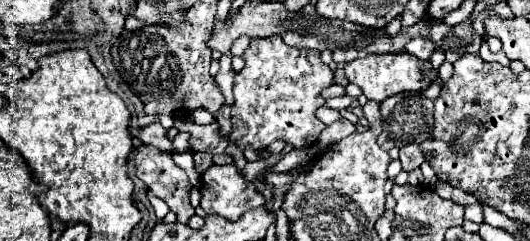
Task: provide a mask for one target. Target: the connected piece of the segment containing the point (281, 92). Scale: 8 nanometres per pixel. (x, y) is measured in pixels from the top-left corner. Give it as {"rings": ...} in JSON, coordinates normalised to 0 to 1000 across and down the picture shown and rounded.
{"rings":[[[479,158],[472,166],[468,207],[460,216],[464,274],[457,299],[442,315],[442,432],[438,432],[438,589],[453,614],[475,606],[506,606],[517,581],[536,581],[551,614],[581,614],[589,606],[604,548],[615,531],[596,481],[596,456],[615,432],[604,382],[630,349],[630,299],[606,249],[600,207],[547,195],[532,174],[532,158]]]}

